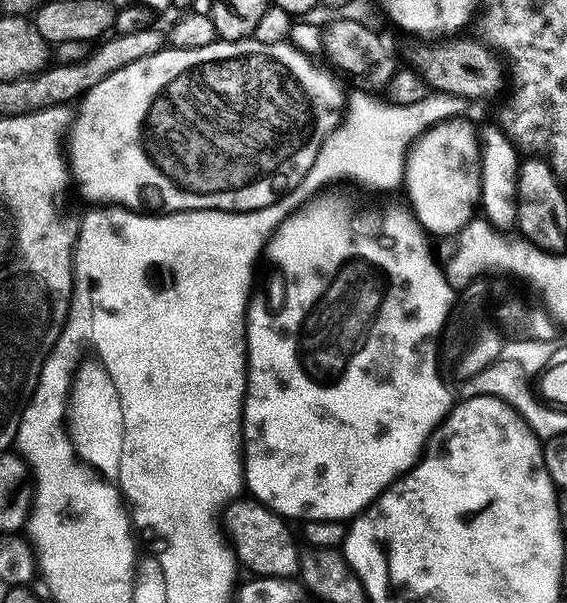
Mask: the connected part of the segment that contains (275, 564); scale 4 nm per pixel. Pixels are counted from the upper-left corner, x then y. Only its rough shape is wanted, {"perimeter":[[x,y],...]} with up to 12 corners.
{"perimeter":[[249,498],[223,513],[242,569],[298,575],[301,552],[277,513]]}

